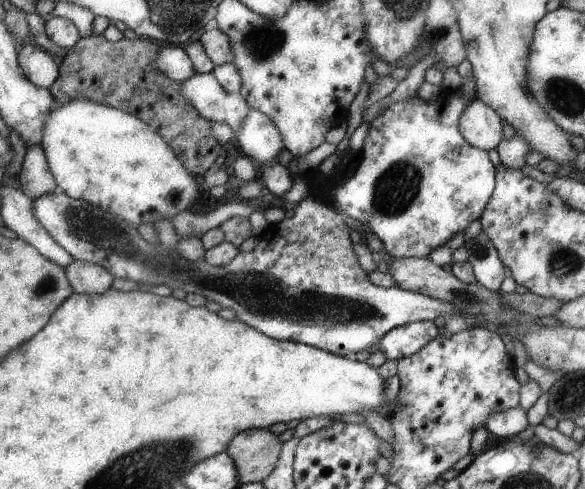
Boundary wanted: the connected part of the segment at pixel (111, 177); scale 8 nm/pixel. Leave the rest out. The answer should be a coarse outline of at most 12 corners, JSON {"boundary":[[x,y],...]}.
{"boundary":[[56,104],[55,191],[134,224],[171,220],[196,180],[139,117]]}

